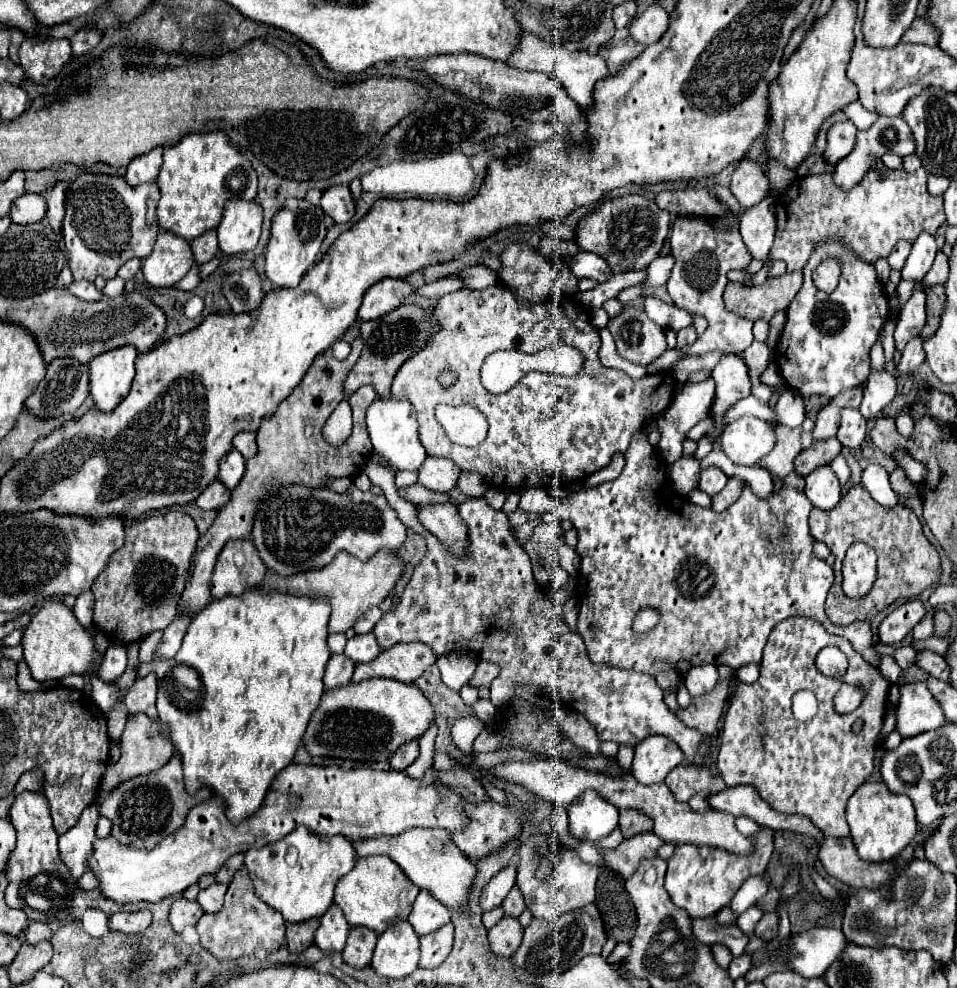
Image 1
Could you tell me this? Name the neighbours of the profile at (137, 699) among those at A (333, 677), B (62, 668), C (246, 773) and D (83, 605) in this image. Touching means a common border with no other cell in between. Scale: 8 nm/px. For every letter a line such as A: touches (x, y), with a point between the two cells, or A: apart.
A: apart
B: apart
C: touches (157, 691)
D: apart

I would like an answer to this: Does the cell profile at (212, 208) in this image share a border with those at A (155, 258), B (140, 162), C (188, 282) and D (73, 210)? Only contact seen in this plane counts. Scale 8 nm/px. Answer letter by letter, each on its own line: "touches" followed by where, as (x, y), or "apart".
A: touches (175, 234)
B: touches (160, 165)
C: apart
D: touches (157, 204)

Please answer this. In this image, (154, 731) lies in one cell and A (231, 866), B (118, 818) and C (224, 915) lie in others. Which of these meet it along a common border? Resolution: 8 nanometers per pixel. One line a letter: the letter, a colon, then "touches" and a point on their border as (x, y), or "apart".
A: apart
B: touches (139, 774)
C: apart

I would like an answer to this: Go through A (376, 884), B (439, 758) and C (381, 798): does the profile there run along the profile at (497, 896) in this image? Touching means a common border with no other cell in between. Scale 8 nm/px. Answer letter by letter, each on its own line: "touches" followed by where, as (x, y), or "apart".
A: apart
B: apart
C: apart

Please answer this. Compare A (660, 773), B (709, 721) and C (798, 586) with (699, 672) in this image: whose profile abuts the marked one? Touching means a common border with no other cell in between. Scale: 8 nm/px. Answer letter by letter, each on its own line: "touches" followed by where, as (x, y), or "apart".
A: apart
B: touches (706, 691)
C: touches (700, 664)

